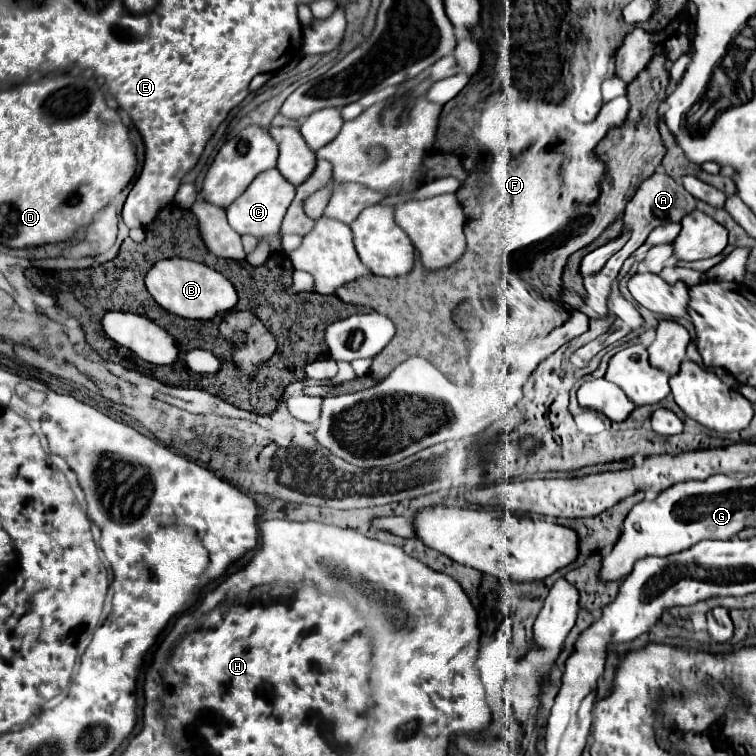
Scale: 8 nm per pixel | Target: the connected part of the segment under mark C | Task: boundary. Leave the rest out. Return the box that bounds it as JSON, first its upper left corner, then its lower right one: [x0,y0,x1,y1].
[226,169,296,251]

